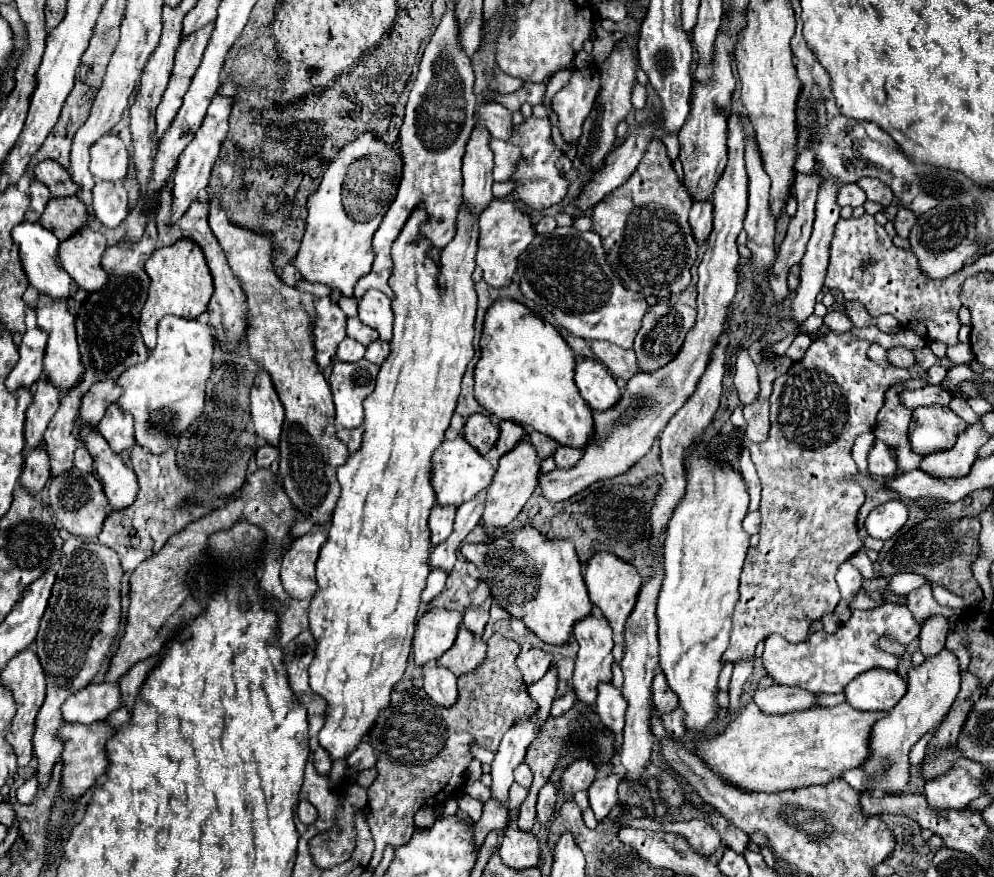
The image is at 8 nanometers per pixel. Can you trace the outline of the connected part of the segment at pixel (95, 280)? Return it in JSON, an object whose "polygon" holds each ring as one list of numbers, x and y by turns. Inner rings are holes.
{"polygon":[[82,228,60,244,60,264,74,282,86,292,96,292,108,282,108,272,102,268,106,238,94,228]]}

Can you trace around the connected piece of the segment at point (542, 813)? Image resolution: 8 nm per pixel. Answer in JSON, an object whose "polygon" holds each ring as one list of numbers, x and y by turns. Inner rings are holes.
{"polygon":[[546,784,538,794,538,822,546,824,552,820,556,808,556,788,554,784]]}

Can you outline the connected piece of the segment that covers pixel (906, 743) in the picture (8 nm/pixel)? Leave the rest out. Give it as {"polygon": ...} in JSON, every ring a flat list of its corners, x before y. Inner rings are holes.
{"polygon":[[942,648,934,656,926,656,920,666,910,666,906,676,906,694,902,700,874,726,874,742,872,742,872,760,868,760,862,768,872,776,868,782,868,792,882,794,882,792,902,792,908,782,908,754,918,738,934,728,950,710,958,690,960,690,960,664,958,658]]}

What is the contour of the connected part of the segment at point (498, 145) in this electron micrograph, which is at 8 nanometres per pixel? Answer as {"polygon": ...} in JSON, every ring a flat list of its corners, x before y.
{"polygon":[[492,140,492,152,494,152,494,182,512,180,516,166,522,158,520,148,512,142]]}

